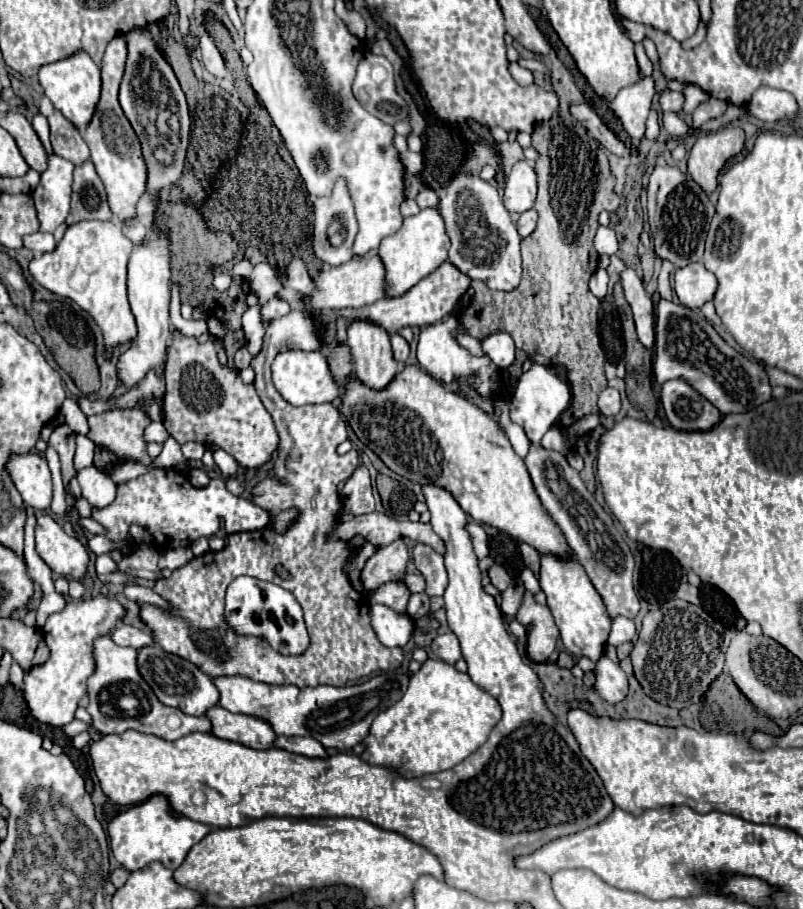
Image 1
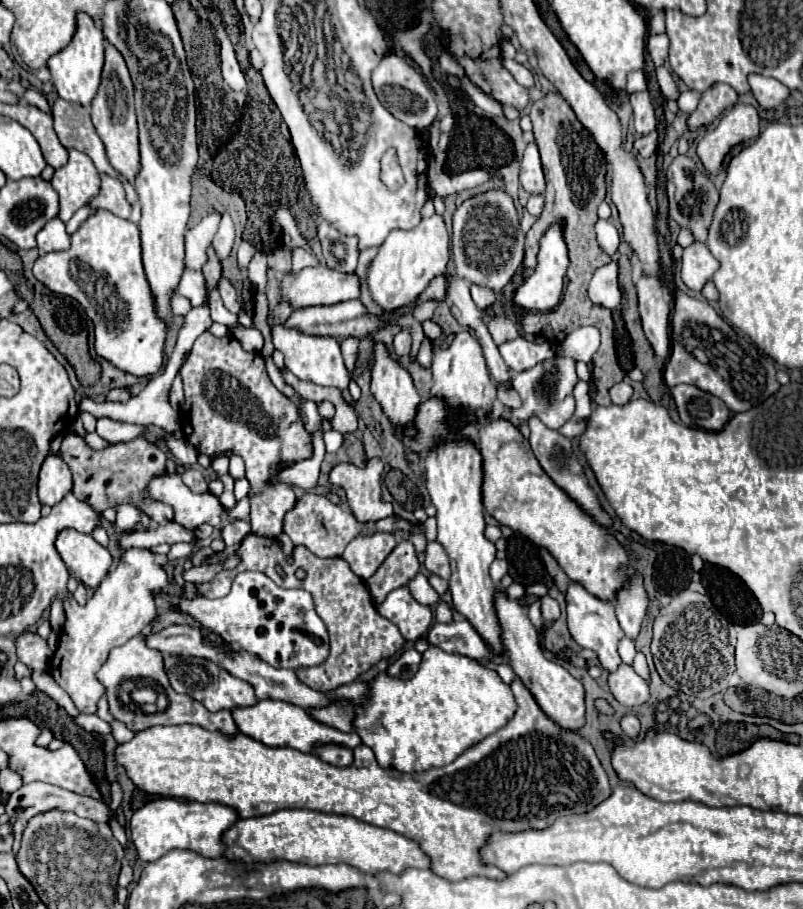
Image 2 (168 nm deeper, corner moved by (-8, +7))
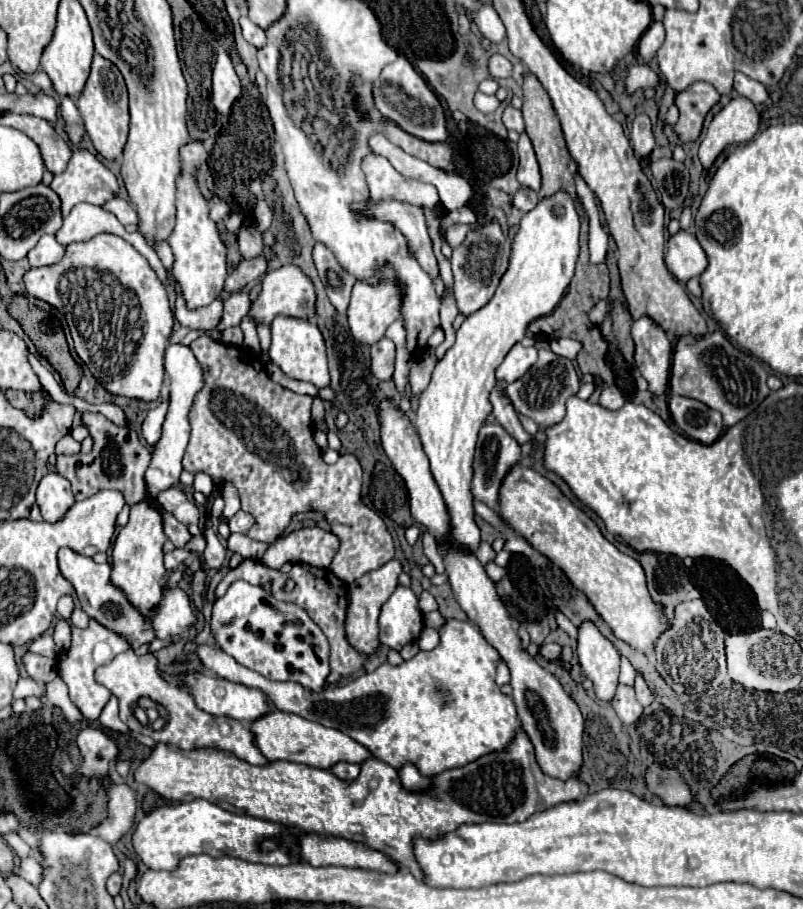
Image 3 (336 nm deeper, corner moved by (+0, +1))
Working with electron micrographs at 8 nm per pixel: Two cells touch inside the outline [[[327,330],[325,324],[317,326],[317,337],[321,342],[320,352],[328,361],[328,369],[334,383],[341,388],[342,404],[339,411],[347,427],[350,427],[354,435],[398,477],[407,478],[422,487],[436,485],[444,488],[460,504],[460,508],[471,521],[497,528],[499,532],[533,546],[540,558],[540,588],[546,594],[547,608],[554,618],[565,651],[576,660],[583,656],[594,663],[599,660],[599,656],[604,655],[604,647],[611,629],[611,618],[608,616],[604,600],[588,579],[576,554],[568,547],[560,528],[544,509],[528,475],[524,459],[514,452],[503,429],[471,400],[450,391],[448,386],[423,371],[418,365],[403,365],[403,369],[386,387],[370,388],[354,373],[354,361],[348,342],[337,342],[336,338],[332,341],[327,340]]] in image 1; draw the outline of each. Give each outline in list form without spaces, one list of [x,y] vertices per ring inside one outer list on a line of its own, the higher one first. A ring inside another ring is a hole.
[[[325,324],[318,325],[317,337],[321,342],[320,352],[328,361],[334,383],[341,388],[342,404],[339,411],[347,427],[354,431],[354,435],[374,452],[389,470],[422,487],[436,485],[444,488],[460,504],[460,508],[471,521],[497,528],[499,532],[509,534],[519,542],[530,544],[538,553],[567,554],[571,551],[560,528],[544,509],[540,497],[536,494],[524,459],[514,452],[506,433],[489,414],[466,397],[450,391],[448,386],[418,365],[403,365],[403,369],[386,387],[370,388],[354,373],[354,361],[348,342],[337,342],[336,338],[327,340],[327,330]]]
[[[573,551],[567,554],[539,553],[539,558],[540,588],[546,594],[547,608],[554,618],[565,651],[576,660],[584,656],[595,663],[599,656],[604,655],[604,647],[611,629],[611,618],[602,596],[588,579],[584,567]]]

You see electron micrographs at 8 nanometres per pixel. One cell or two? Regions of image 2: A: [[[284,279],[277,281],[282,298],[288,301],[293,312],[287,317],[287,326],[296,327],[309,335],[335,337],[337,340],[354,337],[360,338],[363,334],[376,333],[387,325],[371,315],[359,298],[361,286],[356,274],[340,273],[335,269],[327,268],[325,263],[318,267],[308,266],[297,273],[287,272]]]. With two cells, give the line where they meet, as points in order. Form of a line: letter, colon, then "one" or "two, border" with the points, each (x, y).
A: two, border (357, 299), (344, 300), (341, 303), (318, 307), (298, 308), (294, 311)

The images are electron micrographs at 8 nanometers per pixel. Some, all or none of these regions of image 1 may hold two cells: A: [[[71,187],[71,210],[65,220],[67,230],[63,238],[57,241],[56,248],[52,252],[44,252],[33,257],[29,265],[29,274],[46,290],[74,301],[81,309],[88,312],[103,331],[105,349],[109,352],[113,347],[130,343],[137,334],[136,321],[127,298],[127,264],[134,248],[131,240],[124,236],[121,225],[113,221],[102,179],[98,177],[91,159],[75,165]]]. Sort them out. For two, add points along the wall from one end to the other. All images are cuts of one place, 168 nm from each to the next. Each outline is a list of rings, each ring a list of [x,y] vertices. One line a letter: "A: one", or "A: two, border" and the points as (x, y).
A: two, border (112, 221), (84, 219), (67, 225)

